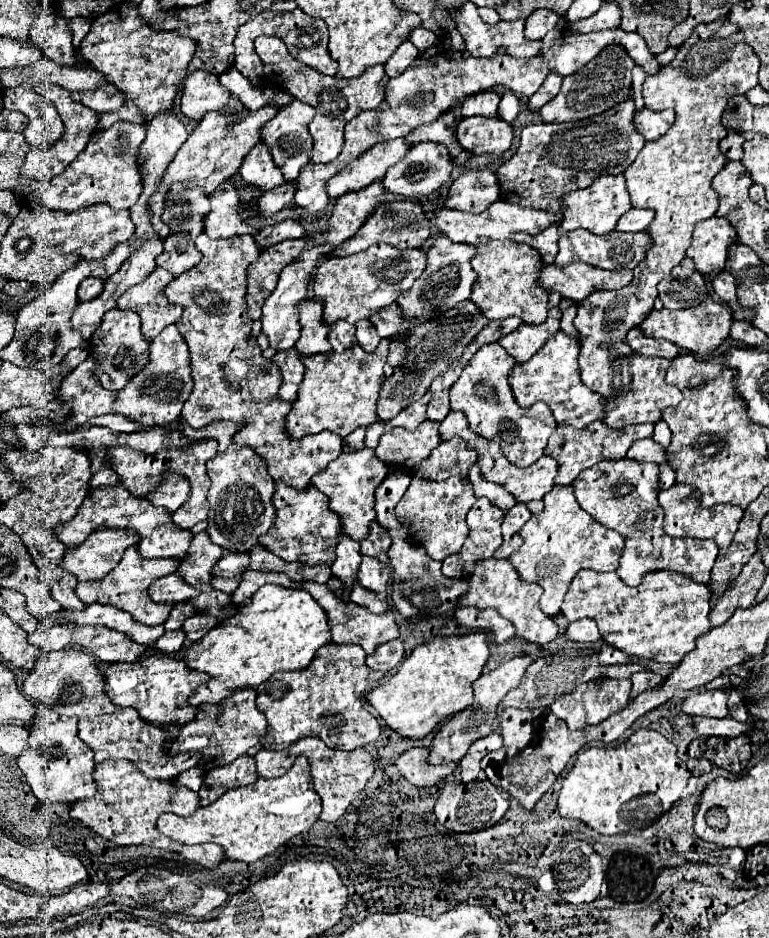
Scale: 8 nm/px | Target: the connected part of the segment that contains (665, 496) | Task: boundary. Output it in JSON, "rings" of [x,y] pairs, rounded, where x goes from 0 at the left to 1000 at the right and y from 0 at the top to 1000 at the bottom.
{"rings":[[[875,516],[873,520],[857,525],[857,537],[865,544],[862,565],[875,574],[925,574],[935,584],[945,584],[958,567],[958,559],[966,552],[966,542],[953,537],[935,537],[927,542],[914,542],[909,523],[893,516]]]}

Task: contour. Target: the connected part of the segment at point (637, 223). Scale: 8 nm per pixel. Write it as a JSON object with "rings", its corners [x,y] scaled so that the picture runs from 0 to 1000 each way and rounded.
{"rings":[[[821,222],[818,226],[813,226],[805,237],[802,237],[802,245],[810,247],[836,247],[847,235],[849,235],[852,226],[849,224],[831,224],[831,222]]]}

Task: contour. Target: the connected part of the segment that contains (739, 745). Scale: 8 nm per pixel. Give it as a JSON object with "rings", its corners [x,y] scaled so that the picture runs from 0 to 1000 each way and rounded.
{"rings":[[[974,785],[958,787],[919,787],[917,791],[901,789],[896,795],[899,808],[919,808],[930,817],[961,825],[971,819],[977,810],[977,789]]]}

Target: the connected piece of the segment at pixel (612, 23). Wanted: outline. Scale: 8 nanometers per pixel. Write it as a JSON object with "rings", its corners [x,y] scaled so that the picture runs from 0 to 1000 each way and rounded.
{"rings":[[[789,2],[789,4],[782,4],[782,9],[774,17],[745,23],[745,26],[740,26],[740,30],[745,34],[792,32],[792,30],[805,30],[805,21],[808,21],[808,11],[800,6],[800,2]]]}

